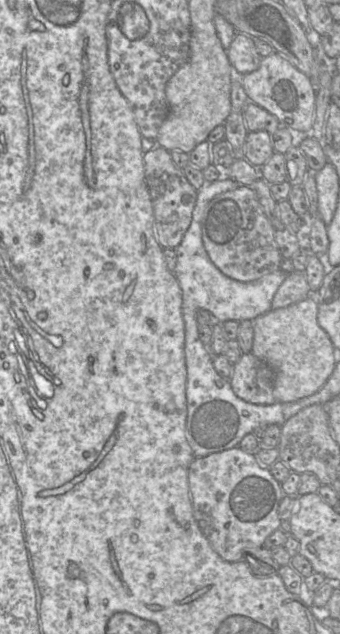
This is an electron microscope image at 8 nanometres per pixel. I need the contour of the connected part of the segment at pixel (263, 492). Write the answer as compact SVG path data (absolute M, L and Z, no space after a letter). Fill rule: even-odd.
M234 447L205 457L195 457L188 469L188 482L195 519L213 549L227 562L237 562L246 551L262 547L265 539L281 527L278 509L286 494L269 469L261 465L254 454Z

